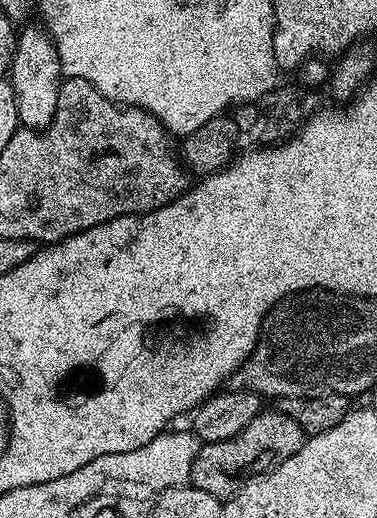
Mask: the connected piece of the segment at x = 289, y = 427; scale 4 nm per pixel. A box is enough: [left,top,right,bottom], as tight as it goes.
[190,408,308,500]

